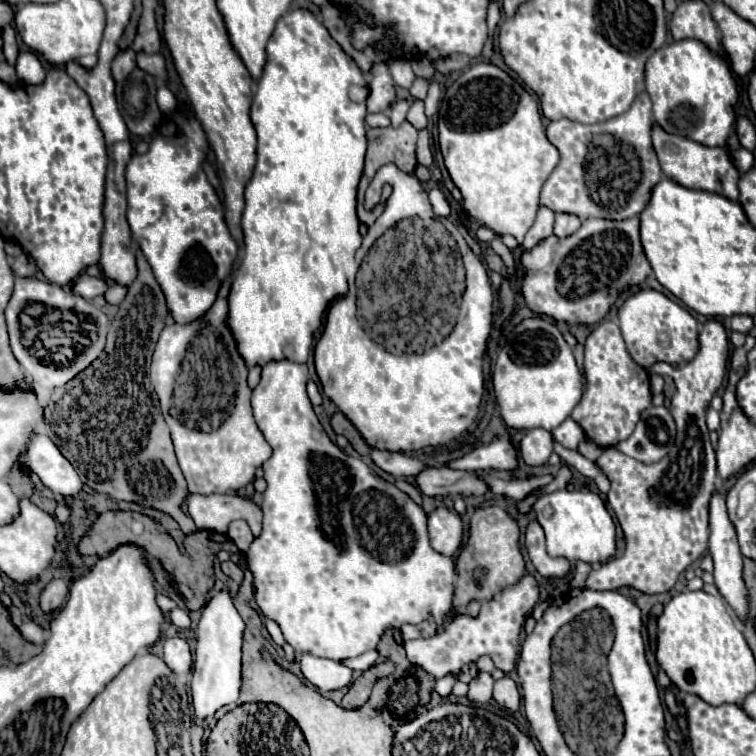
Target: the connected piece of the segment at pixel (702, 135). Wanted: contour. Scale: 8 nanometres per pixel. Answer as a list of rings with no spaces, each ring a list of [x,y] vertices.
[[[681,39],[675,41],[671,45],[663,45],[661,49],[657,49],[651,59],[647,61],[647,73],[645,73],[645,85],[647,85],[647,93],[653,101],[653,117],[655,121],[673,135],[683,135],[689,137],[701,145],[707,147],[721,147],[727,141],[727,135],[735,123],[735,103],[739,99],[737,93],[737,83],[731,75],[731,69],[727,65],[727,61],[713,53],[703,41],[697,39]]]

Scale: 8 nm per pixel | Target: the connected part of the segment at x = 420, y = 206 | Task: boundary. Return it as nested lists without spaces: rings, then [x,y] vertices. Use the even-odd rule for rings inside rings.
[[[393,163],[383,165],[383,167],[377,171],[375,179],[371,181],[371,185],[369,185],[369,189],[367,189],[367,195],[365,195],[365,205],[367,205],[367,209],[373,209],[373,207],[377,205],[379,195],[381,195],[381,187],[383,187],[385,183],[389,183],[389,185],[393,187],[393,193],[391,193],[391,197],[389,197],[389,201],[387,201],[387,209],[383,211],[383,215],[375,221],[373,227],[369,227],[367,235],[363,237],[361,249],[371,249],[371,245],[373,245],[387,229],[395,227],[395,225],[397,225],[399,221],[403,221],[403,219],[427,217],[427,215],[431,215],[431,205],[429,205],[429,199],[427,199],[427,191],[421,187],[421,183],[415,179],[415,175],[409,175],[409,173],[399,171]]]

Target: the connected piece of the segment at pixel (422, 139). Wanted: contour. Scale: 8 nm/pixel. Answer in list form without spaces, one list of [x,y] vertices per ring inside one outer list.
[[[419,131],[419,139],[417,139],[417,161],[419,165],[429,167],[433,161],[431,155],[431,147],[429,147],[429,131]]]

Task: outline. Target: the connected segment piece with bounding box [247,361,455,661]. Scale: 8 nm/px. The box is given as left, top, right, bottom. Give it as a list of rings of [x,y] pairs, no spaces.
[[[269,361],[263,365],[261,383],[253,389],[251,405],[253,405],[255,421],[257,421],[257,427],[261,429],[263,437],[267,439],[267,443],[273,447],[273,455],[263,463],[265,481],[267,481],[267,489],[263,493],[263,531],[261,531],[261,537],[255,537],[255,541],[251,543],[251,547],[247,551],[247,565],[255,577],[255,581],[253,581],[255,583],[255,601],[261,607],[265,617],[275,619],[279,623],[279,627],[285,635],[285,641],[291,643],[297,653],[311,653],[317,657],[327,657],[327,659],[339,661],[339,659],[357,657],[369,649],[375,649],[375,645],[379,643],[379,639],[387,627],[401,627],[403,623],[421,623],[429,615],[433,615],[437,619],[437,623],[441,623],[451,609],[455,563],[451,557],[443,557],[431,549],[429,537],[427,537],[427,515],[423,513],[423,509],[419,505],[415,505],[411,501],[409,495],[399,491],[393,483],[385,481],[383,477],[375,475],[373,469],[367,467],[361,459],[345,455],[335,443],[331,443],[331,439],[323,431],[317,415],[313,413],[313,407],[309,403],[307,391],[305,391],[305,383],[307,383],[307,367],[305,365],[299,365],[293,361]]]

